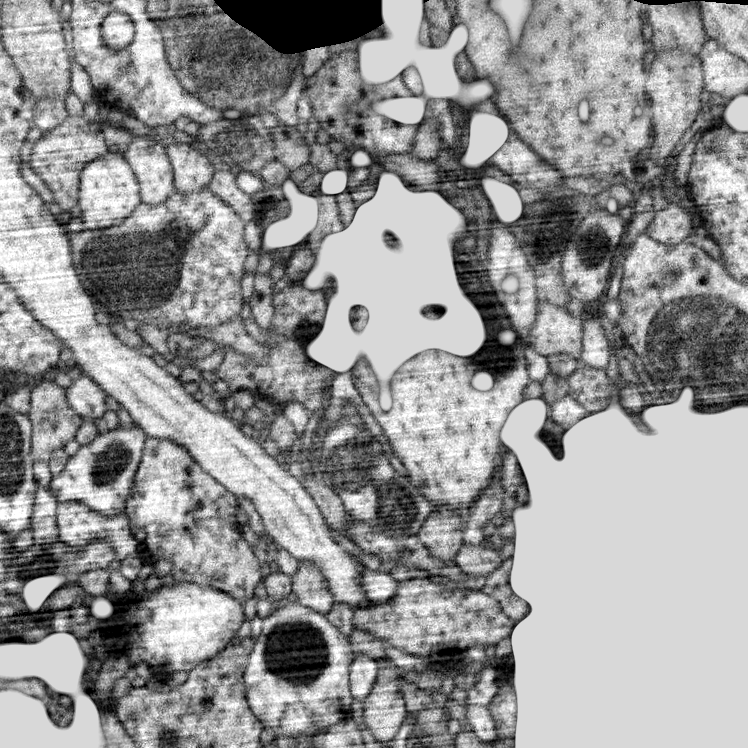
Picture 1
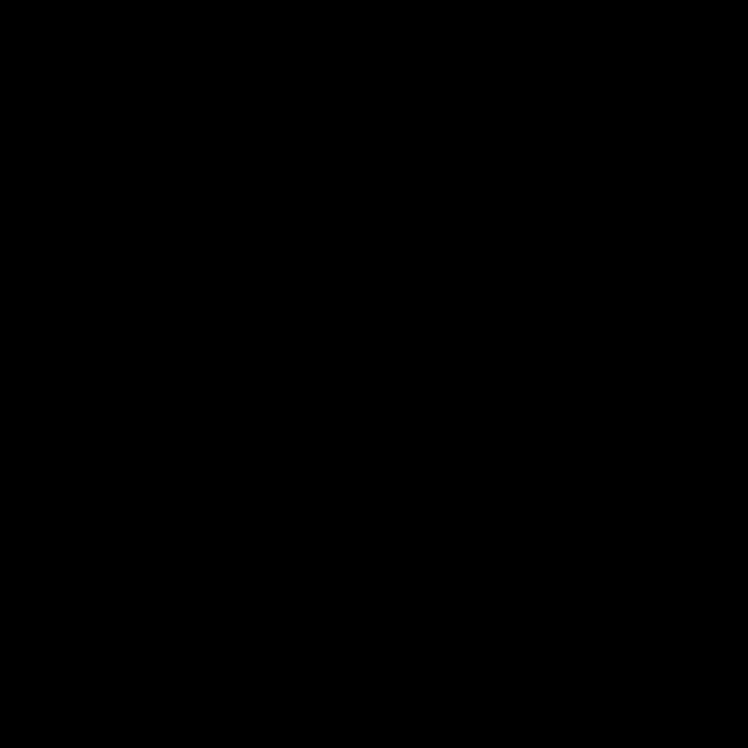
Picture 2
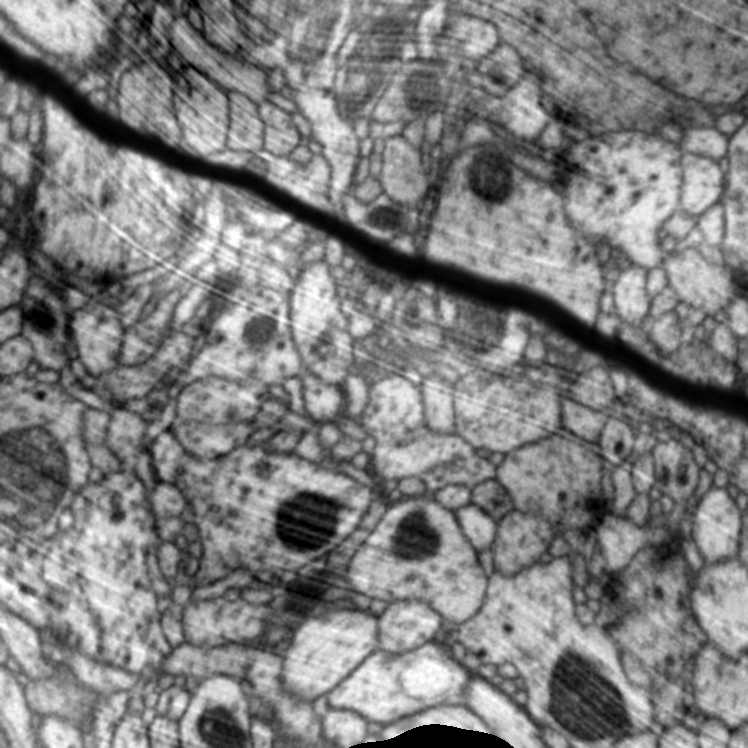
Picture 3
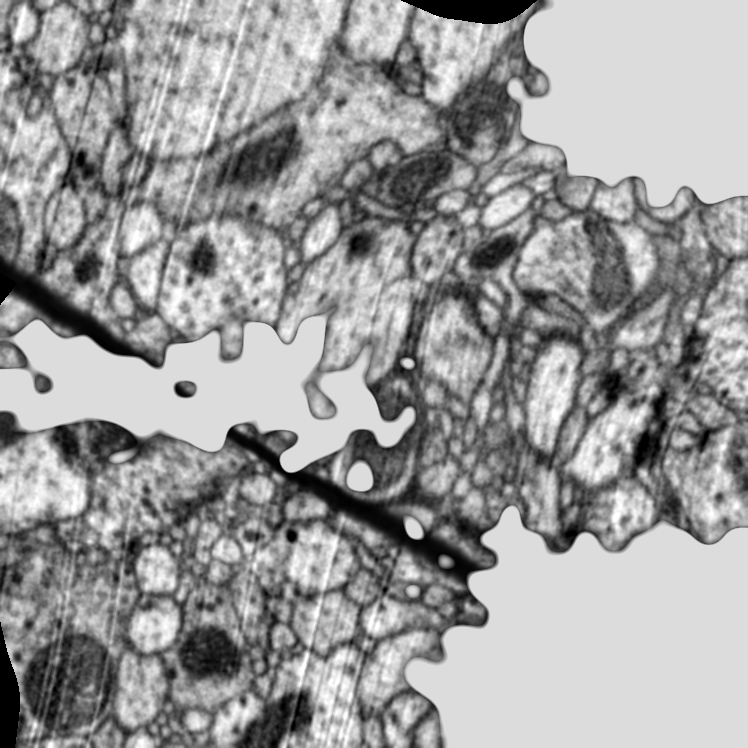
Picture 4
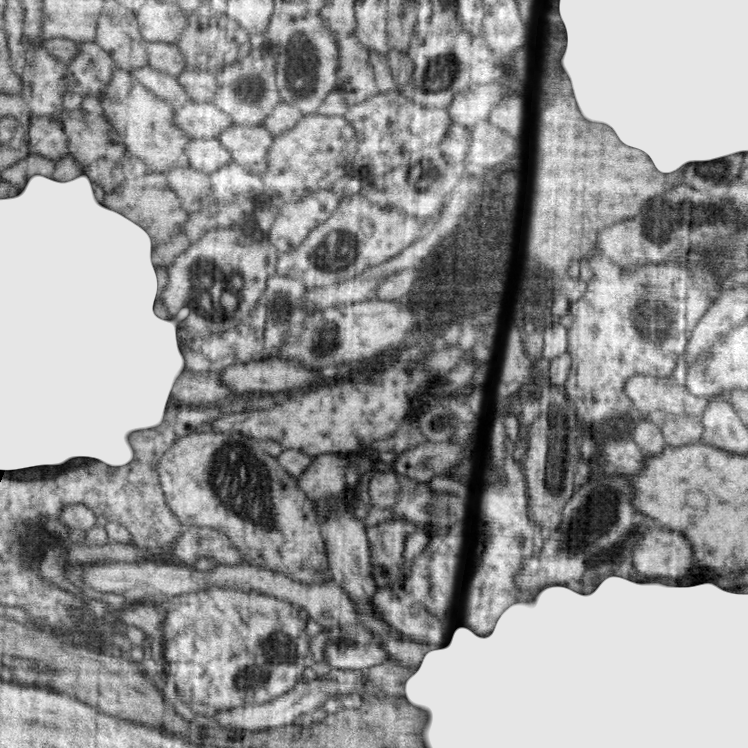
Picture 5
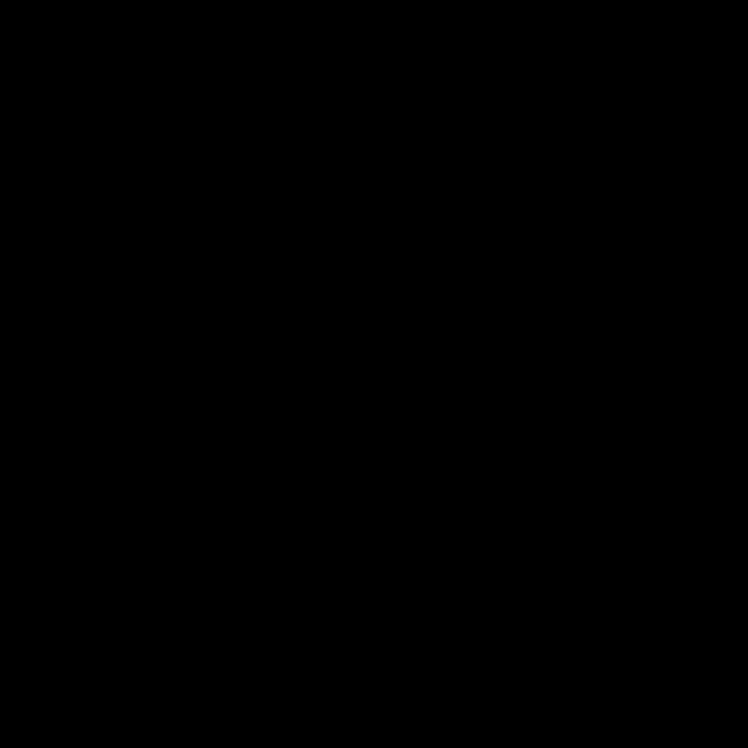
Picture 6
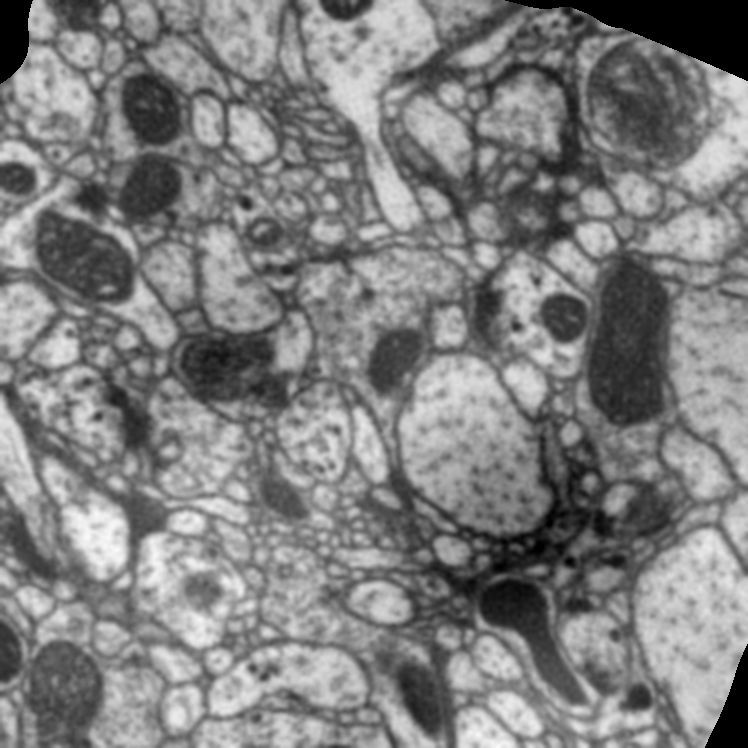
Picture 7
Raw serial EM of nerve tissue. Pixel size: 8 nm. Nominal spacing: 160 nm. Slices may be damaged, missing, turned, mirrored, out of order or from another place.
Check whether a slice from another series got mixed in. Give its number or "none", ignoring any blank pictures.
5

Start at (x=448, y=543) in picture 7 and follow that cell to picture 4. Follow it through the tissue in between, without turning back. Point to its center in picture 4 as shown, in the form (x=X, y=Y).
(x=502, y=206)

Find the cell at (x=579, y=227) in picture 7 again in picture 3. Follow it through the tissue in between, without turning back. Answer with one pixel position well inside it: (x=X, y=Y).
(x=705, y=141)

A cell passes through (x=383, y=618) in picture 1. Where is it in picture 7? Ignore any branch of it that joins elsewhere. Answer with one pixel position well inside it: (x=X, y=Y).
(x=238, y=303)

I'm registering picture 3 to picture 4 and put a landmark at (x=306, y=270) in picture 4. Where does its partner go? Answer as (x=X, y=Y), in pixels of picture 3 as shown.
(x=535, y=180)

